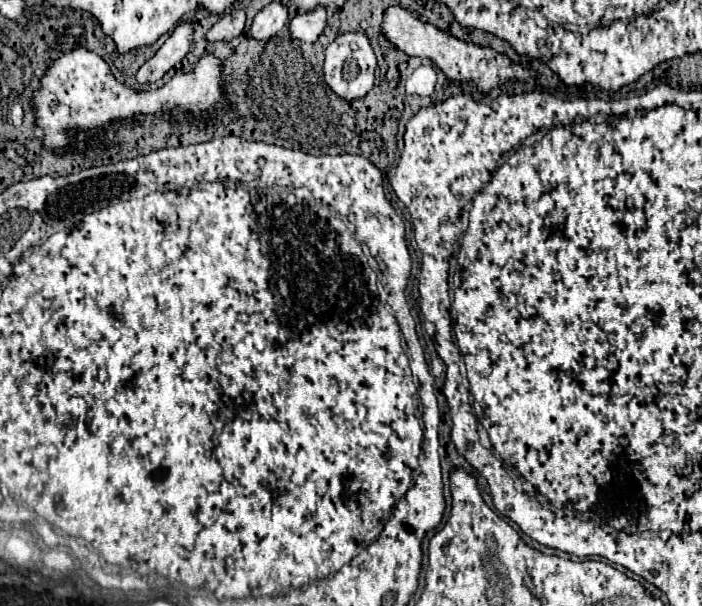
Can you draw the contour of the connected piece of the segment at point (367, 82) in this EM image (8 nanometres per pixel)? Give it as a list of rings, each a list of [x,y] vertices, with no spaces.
[[[344,32],[328,48],[324,60],[324,80],[340,98],[362,98],[374,86],[376,56],[364,32]]]

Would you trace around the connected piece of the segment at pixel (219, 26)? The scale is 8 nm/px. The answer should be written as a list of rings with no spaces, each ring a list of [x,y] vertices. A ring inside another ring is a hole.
[[[242,8],[226,12],[206,34],[208,40],[232,40],[244,32],[246,26],[246,12]]]

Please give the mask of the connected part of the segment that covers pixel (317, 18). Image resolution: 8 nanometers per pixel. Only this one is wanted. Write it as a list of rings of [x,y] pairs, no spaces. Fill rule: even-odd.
[[[318,6],[306,14],[300,14],[292,18],[290,22],[292,36],[302,42],[316,42],[324,28],[326,28],[326,8],[324,6]]]

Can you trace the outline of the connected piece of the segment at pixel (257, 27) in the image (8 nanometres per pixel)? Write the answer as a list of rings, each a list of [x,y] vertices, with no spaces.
[[[270,2],[256,14],[248,34],[256,40],[270,40],[284,28],[286,22],[288,22],[288,8],[282,2]]]

